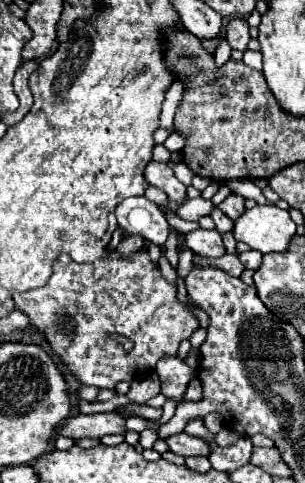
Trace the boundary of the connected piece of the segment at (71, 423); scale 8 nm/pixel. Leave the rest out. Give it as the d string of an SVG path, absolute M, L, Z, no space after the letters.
M110 411L110 413L94 413L94 415L76 415L70 417L68 423L64 423L62 435L72 437L72 439L82 439L82 437L104 437L112 433L126 433L126 417Z

